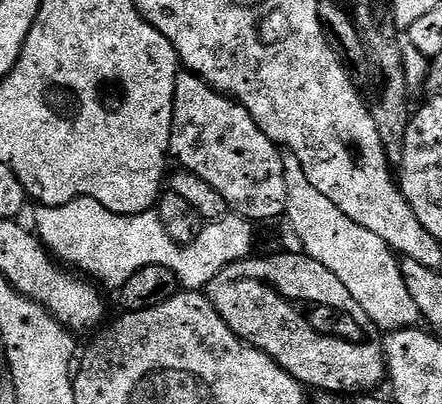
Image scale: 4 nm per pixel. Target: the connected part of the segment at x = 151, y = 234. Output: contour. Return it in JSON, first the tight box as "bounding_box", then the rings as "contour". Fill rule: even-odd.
{"bounding_box":[37,199,255,293],"contour":[[[74,199],[59,207],[39,206],[37,236],[41,239],[43,247],[59,264],[81,273],[87,280],[103,288],[111,287],[114,293],[121,292],[124,281],[128,281],[128,277],[132,277],[134,273],[148,265],[164,265],[172,269],[172,273],[185,290],[202,291],[226,266],[241,259],[248,259],[255,254],[254,227],[255,224],[251,220],[231,213],[222,219],[207,222],[202,228],[200,237],[196,237],[194,243],[183,245],[172,241],[172,237],[168,237],[157,214],[121,215],[112,213],[112,209],[104,209],[104,205],[100,205],[100,201],[95,199]]]}

